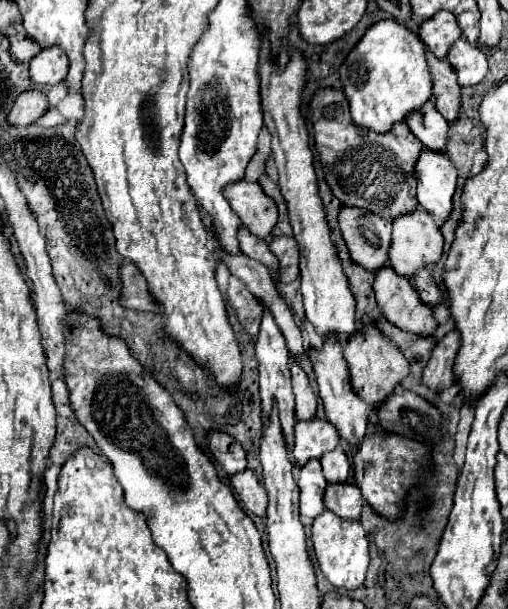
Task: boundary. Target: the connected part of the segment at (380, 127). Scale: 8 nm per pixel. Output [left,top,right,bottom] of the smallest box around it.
[340,19,432,133]

